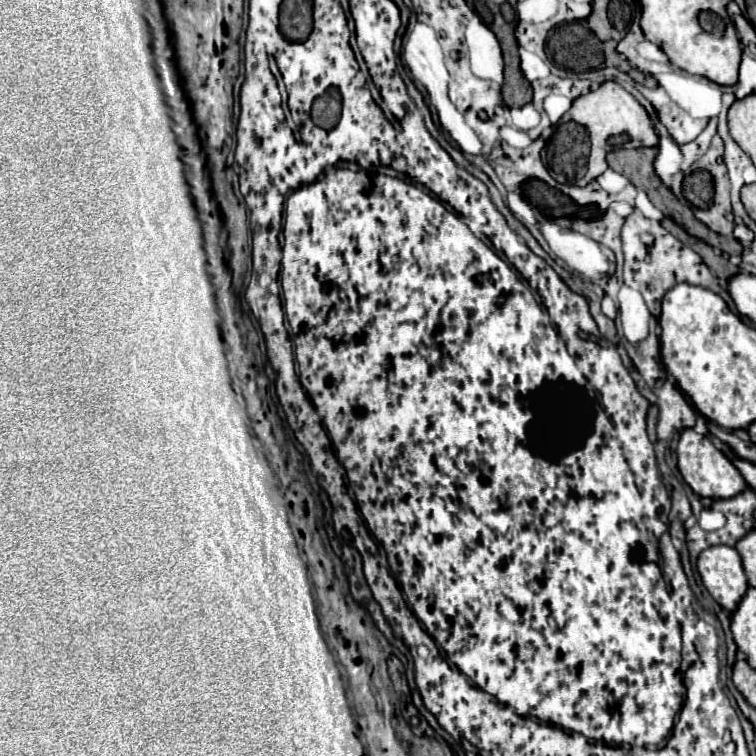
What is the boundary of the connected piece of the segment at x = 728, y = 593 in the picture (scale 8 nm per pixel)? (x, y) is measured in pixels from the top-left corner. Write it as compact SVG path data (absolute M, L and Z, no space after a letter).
M711 546L699 554L697 568L709 594L727 612L735 612L749 590L739 552L733 546Z

